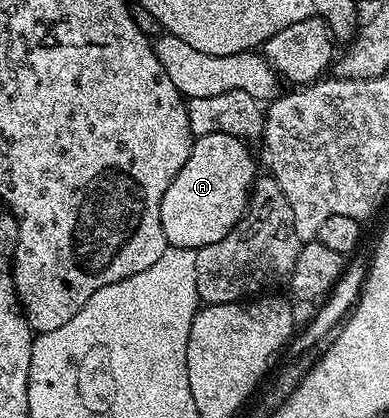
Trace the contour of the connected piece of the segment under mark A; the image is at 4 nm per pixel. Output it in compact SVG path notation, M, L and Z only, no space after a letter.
M216 132L206 136L198 136L193 141L193 149L183 162L183 170L175 174L171 186L167 186L167 194L163 194L161 203L161 221L166 245L175 248L198 249L208 244L222 240L235 225L241 221L241 216L249 206L249 193L253 181L259 175L257 164L249 153L250 145L231 134Z

